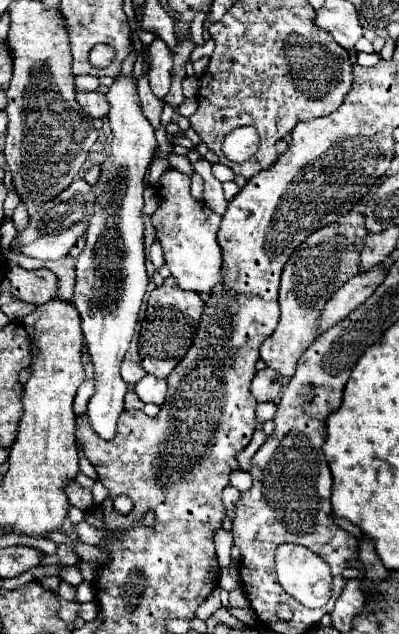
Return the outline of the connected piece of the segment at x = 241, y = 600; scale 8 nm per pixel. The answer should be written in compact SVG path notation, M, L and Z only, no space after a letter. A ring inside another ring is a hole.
M235 589L229 593L229 605L231 607L247 607L249 605L249 599L245 595L243 589Z

